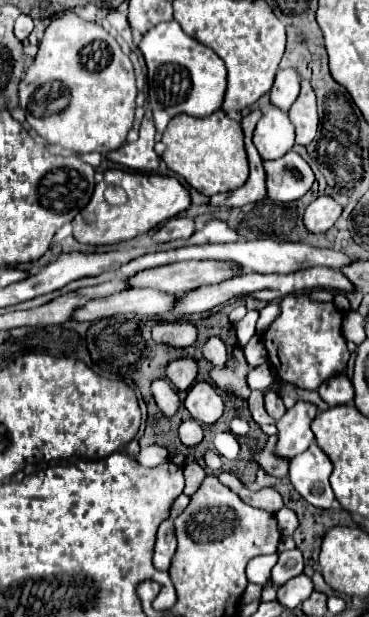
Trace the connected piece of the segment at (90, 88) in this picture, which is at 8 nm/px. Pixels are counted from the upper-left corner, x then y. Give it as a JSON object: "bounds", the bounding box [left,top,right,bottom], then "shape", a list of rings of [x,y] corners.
{"bounds":[19,16,135,154],"shape":[[[61,16],[51,20],[39,42],[39,52],[33,64],[27,68],[23,80],[19,82],[19,106],[25,112],[29,126],[49,144],[73,150],[77,154],[99,152],[107,154],[117,150],[131,130],[135,116],[135,72],[129,56],[111,38],[103,26],[95,22],[83,22],[83,18]]]}

